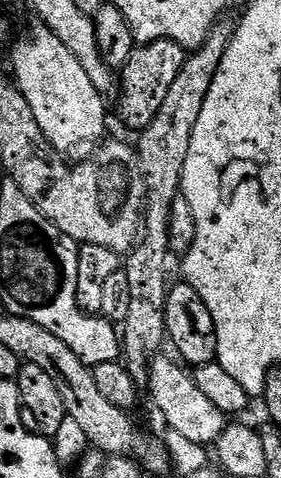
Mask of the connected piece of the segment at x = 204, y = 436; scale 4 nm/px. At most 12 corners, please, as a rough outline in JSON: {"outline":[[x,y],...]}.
{"outline":[[152,357],[149,387],[173,432],[207,448],[228,415],[174,357]]}

